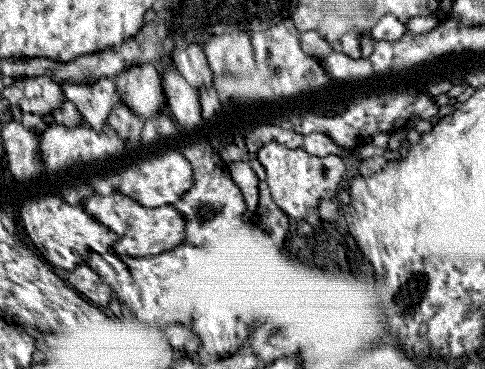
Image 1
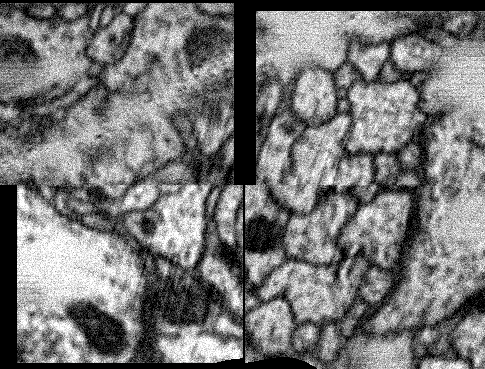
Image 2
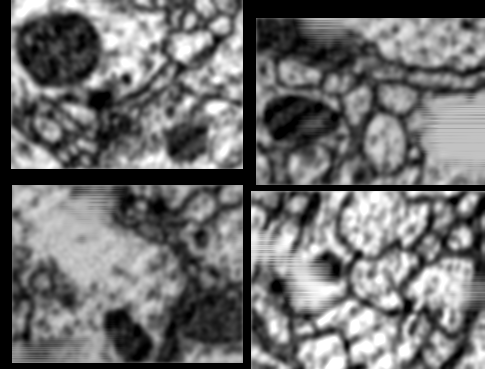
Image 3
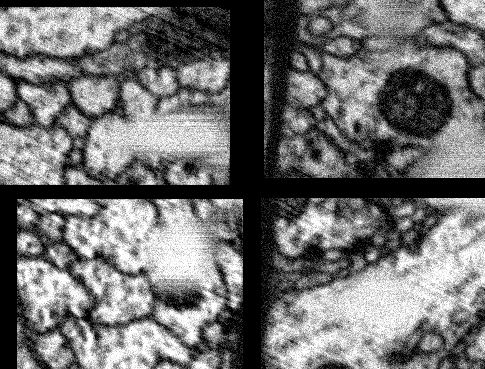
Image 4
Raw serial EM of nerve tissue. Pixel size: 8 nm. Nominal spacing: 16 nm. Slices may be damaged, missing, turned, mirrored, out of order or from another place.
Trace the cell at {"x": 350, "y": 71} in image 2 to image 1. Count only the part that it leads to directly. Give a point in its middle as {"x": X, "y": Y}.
{"x": 127, "y": 124}

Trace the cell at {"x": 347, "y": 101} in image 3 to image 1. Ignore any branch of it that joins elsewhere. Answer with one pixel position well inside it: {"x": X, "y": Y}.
{"x": 186, "y": 105}

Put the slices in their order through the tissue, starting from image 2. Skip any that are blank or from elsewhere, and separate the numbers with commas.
2, 4, 3, 1

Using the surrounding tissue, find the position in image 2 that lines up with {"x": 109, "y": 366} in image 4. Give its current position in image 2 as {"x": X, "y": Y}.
{"x": 327, "y": 300}

